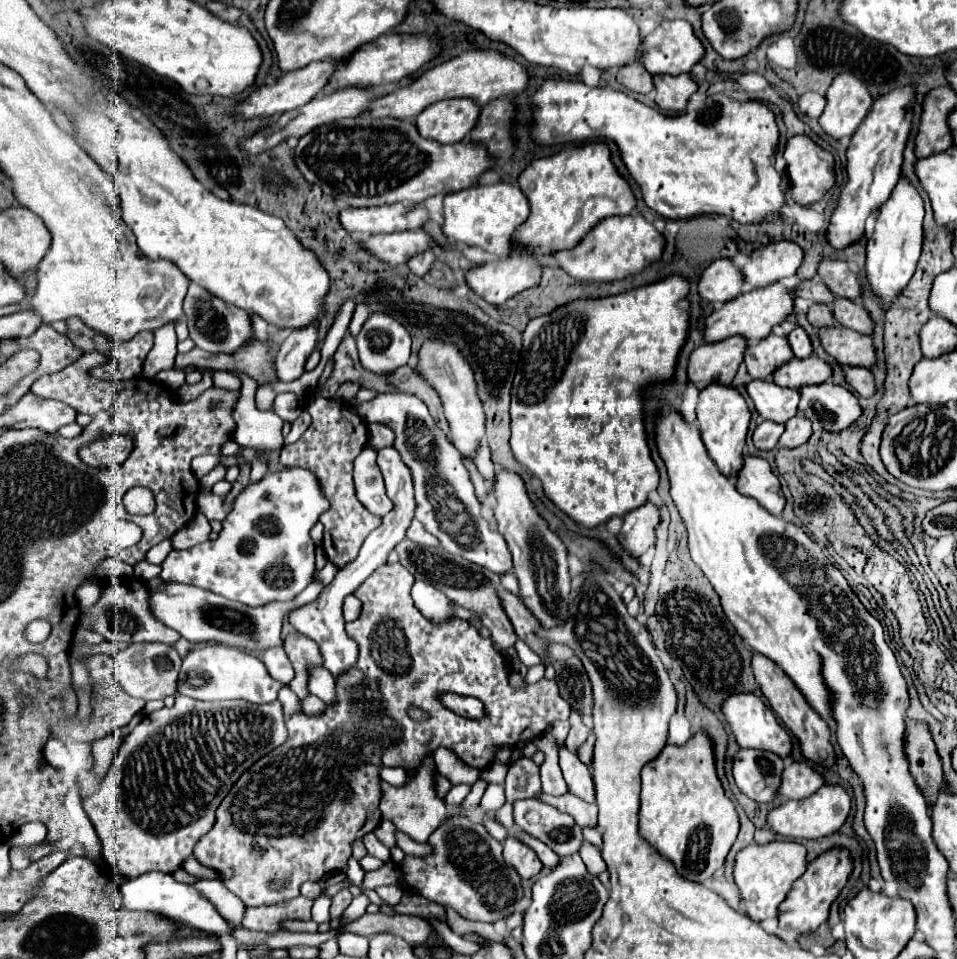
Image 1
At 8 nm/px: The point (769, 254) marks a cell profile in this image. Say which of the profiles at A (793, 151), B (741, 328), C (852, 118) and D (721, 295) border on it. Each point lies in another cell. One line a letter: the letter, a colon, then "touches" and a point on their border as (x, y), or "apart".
A: apart
B: touches (760, 287)
C: apart
D: touches (742, 279)

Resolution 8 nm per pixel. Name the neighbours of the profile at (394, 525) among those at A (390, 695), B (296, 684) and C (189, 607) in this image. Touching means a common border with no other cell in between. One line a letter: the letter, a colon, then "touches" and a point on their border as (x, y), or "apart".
A: touches (358, 650)
B: touches (314, 641)
C: touches (308, 603)

